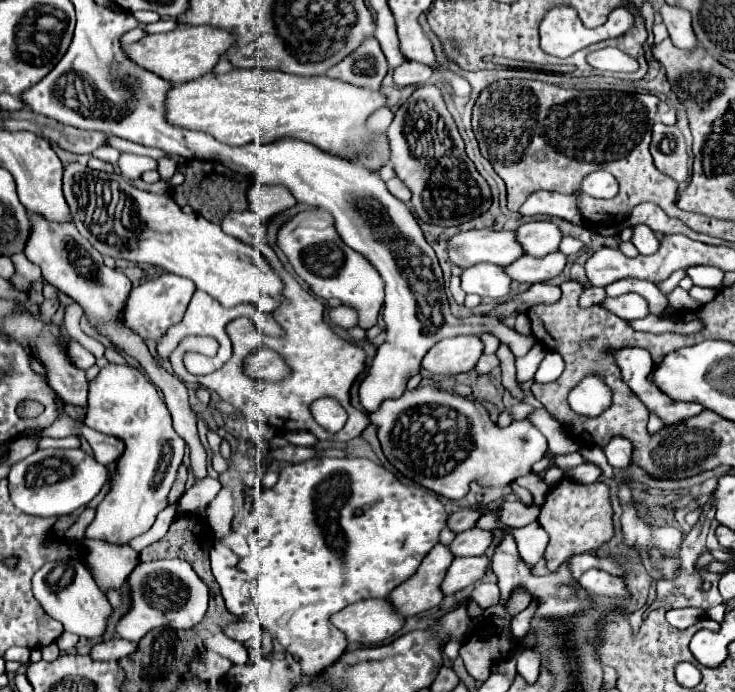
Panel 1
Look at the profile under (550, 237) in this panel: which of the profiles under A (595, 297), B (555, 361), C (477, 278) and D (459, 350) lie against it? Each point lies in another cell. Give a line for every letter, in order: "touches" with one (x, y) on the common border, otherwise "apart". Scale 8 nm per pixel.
A: apart
B: apart
C: apart
D: apart

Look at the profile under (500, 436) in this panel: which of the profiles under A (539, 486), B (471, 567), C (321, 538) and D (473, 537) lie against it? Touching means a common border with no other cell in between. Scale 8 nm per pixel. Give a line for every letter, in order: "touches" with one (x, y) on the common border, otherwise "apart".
A: touches (523, 475)
B: apart
C: touches (424, 487)
D: apart

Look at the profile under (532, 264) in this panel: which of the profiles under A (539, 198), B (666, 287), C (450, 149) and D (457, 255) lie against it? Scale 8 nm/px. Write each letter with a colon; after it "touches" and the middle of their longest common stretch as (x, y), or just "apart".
A: apart
B: apart
C: apart
D: touches (515, 261)

